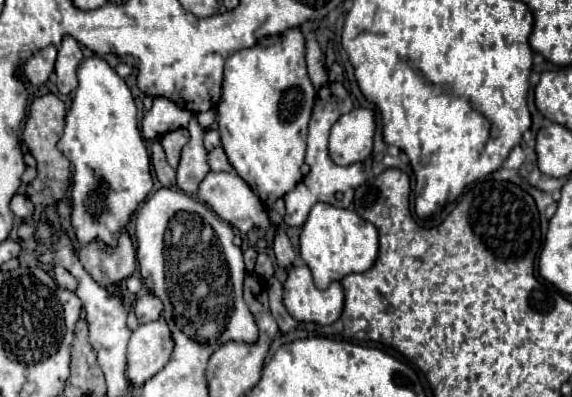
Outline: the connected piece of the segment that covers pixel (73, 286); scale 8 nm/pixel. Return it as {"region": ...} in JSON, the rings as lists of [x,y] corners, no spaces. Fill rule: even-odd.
{"region":[[[55,266],[55,280],[57,280],[57,284],[59,284],[61,288],[65,288],[65,290],[71,290],[71,292],[77,290],[77,280],[75,280],[75,276],[69,274],[69,272],[67,272],[65,268],[61,268],[61,266]]]}

